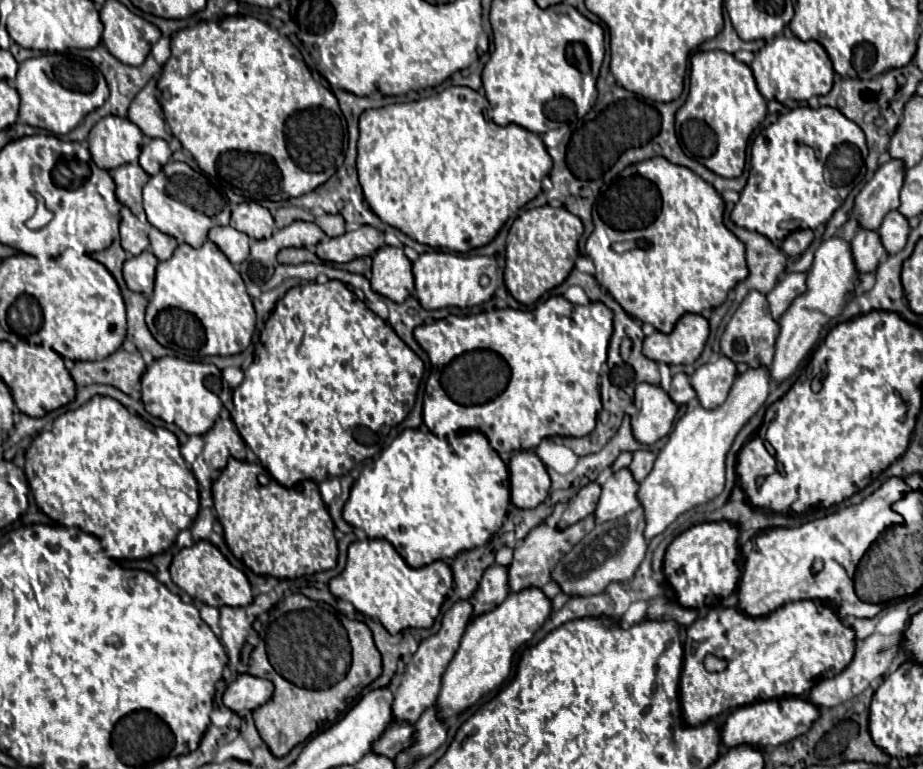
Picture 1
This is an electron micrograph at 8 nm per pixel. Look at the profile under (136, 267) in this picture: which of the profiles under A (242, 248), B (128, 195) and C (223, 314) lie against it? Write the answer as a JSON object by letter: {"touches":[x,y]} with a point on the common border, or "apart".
{"A":"apart","B":"apart","C":{"touches":[154,279]}}

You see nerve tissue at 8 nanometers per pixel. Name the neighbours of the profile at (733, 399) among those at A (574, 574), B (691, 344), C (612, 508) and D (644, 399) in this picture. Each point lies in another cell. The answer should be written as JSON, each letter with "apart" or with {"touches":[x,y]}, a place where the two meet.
{"A":{"touches":[644,524]},"B":"apart","C":{"touches":[636,495]},"D":{"touches":[670,431]}}

